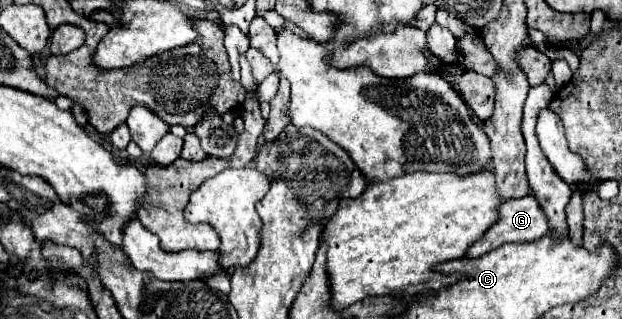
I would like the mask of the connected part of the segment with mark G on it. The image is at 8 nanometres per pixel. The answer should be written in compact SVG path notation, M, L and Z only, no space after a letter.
M535 195L509 199L501 207L499 221L469 247L467 257L479 257L503 243L535 241L549 233L549 217L543 213Z

